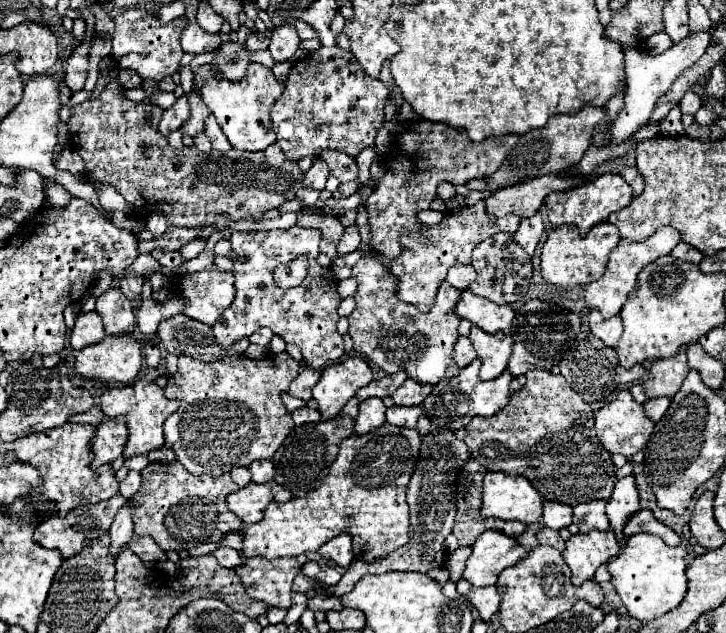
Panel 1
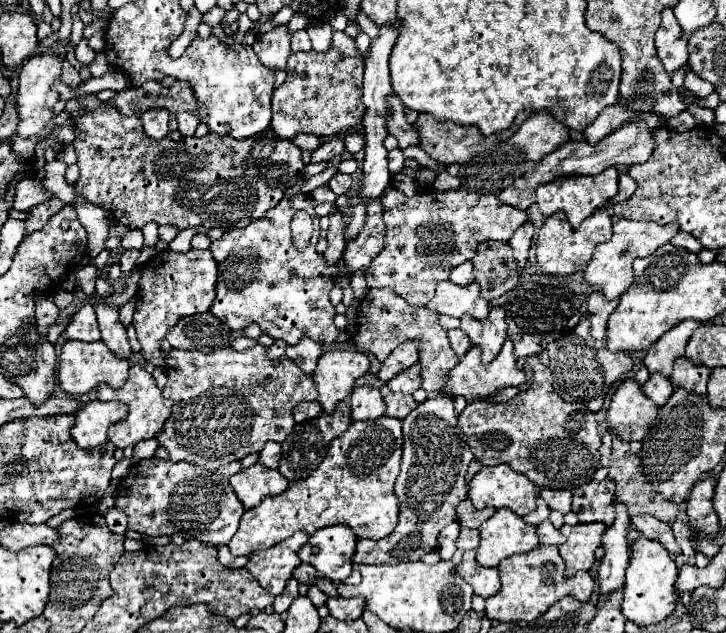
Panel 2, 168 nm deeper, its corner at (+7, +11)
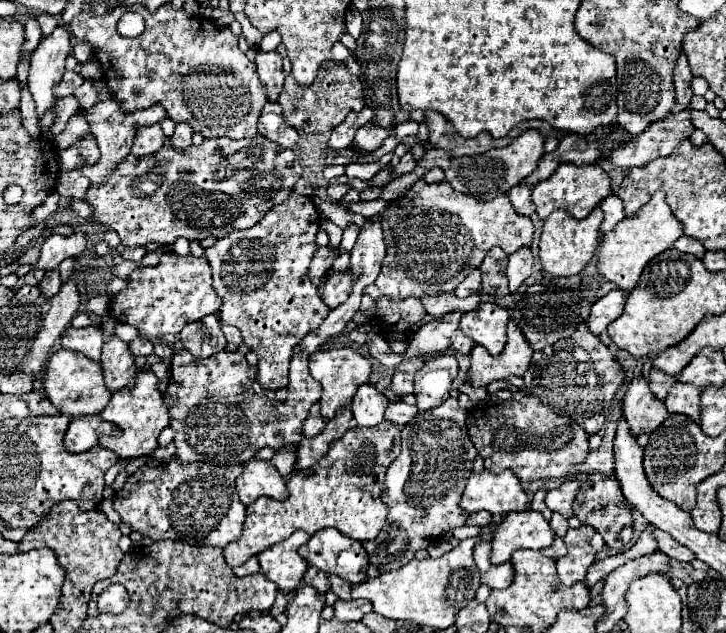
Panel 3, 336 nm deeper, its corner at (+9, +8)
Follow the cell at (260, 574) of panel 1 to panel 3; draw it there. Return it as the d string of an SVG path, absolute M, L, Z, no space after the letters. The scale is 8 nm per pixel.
M295 531L283 543L273 545L257 555L261 573L269 581L273 581L281 593L291 593L299 587L309 563L297 553L297 549L307 541L309 541L309 535L305 531Z

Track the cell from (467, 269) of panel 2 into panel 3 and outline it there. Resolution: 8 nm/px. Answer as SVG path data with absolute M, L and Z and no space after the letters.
M473 269L463 283L457 285L457 289L453 291L457 297L467 297L467 295L473 295L473 293L479 293L479 285L481 285L481 273L479 269Z

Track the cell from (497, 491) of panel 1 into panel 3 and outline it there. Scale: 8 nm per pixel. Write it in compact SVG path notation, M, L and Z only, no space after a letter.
M505 469L499 475L483 471L469 477L459 505L469 513L485 509L493 515L507 515L511 511L525 511L529 497L513 471Z

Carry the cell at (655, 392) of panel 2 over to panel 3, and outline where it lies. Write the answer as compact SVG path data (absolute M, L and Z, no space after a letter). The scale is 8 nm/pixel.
M653 367L653 369L651 369L651 375L649 375L649 389L651 389L651 393L653 393L657 399L665 401L667 391L669 391L669 387L671 387L675 381L677 381L677 377L667 375L667 373L663 373L663 371L655 371L655 367Z

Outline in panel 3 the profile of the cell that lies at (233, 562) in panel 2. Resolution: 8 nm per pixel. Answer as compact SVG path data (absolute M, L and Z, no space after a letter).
M251 557L249 561L245 561L245 563L239 565L239 567L233 567L233 573L239 575L239 577L243 577L243 575L253 575L253 573L257 573L257 571L259 571L259 561L257 561L255 557Z

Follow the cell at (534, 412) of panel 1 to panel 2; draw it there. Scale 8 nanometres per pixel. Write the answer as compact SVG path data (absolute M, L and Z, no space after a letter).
M531 356L527 364L535 380L525 392L519 392L505 404L469 402L459 414L459 424L467 434L469 448L483 466L505 462L541 488L575 490L591 482L593 472L599 468L601 434L595 414L585 404L565 402L553 388L553 372L539 358Z

